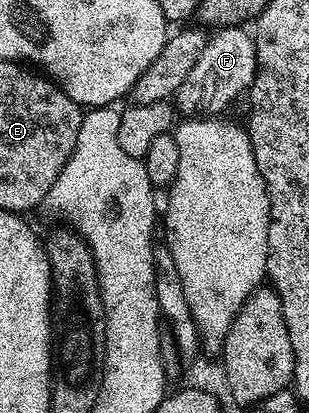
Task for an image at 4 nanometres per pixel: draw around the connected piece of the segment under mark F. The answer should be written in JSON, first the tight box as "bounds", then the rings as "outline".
{"bounds":[175,26,257,118],"outline":[[[221,26],[216,29],[214,36],[210,35],[205,41],[203,52],[195,66],[191,66],[191,74],[183,78],[183,86],[179,86],[175,97],[175,108],[182,117],[204,118],[207,116],[221,116],[237,99],[244,97],[253,86],[253,79],[257,73],[257,41],[252,31],[244,32],[241,26]]]}

